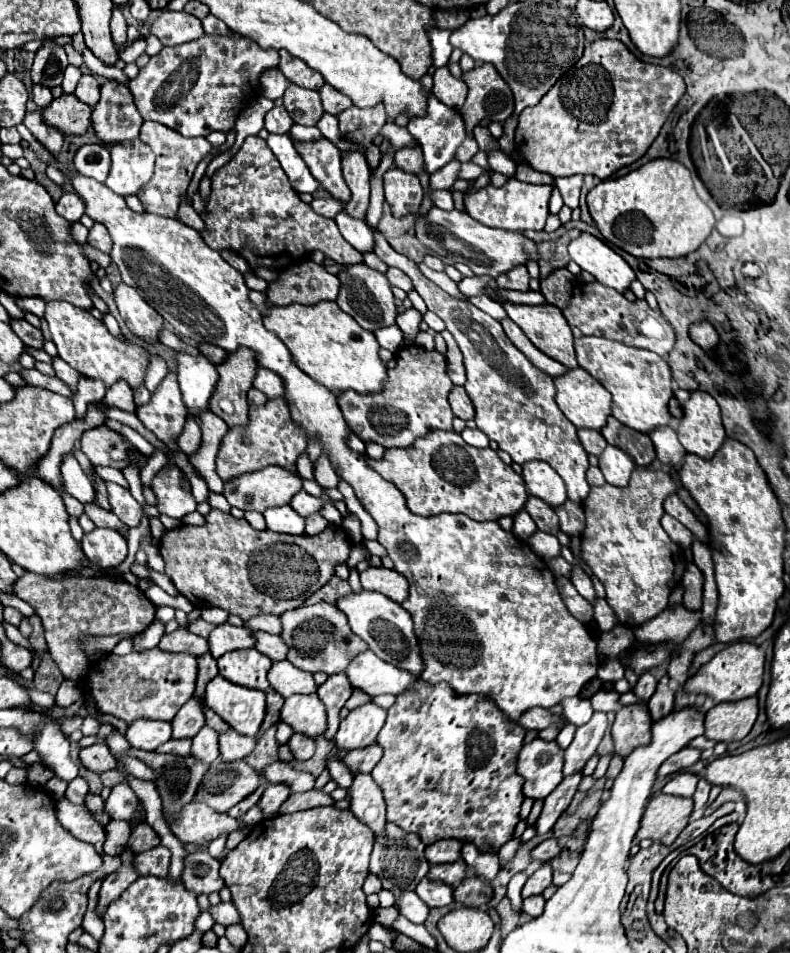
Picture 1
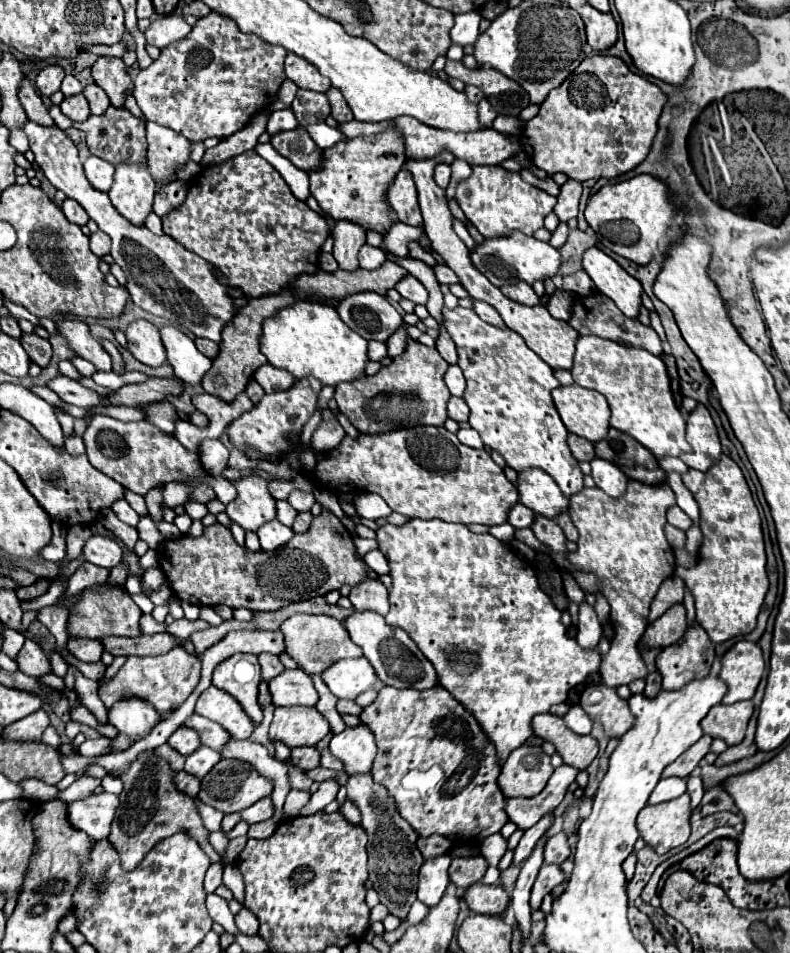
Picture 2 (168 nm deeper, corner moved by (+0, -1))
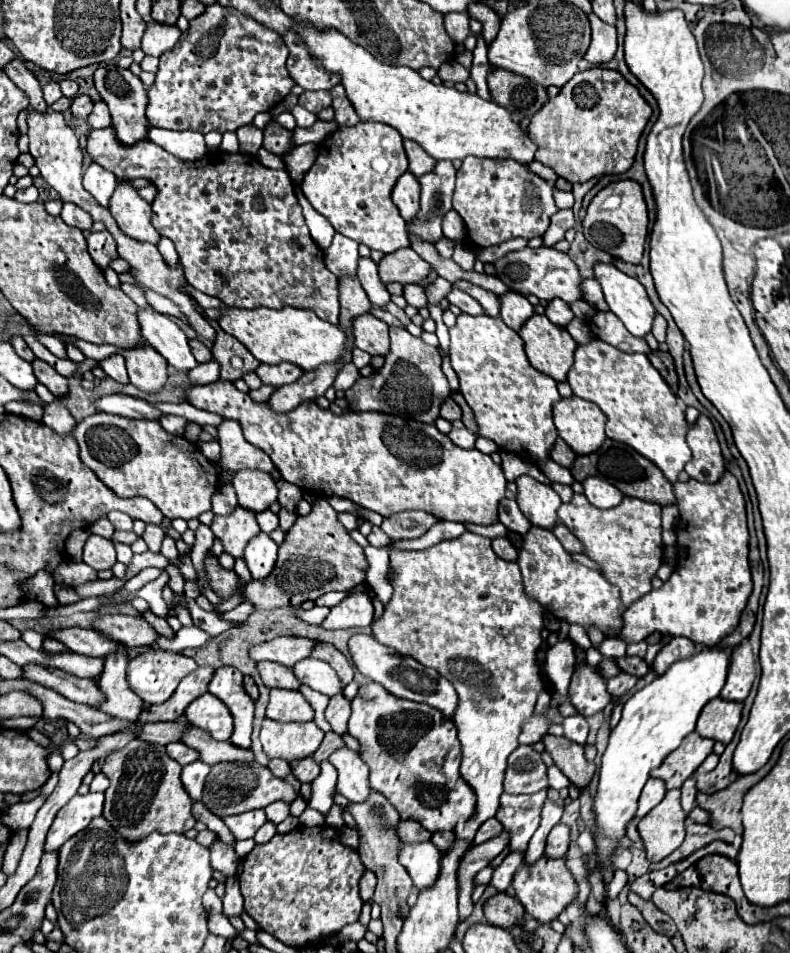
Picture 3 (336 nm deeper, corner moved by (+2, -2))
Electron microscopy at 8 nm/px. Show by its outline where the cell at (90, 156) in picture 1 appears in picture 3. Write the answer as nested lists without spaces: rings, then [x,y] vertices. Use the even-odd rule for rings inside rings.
[[[93,163],[83,175],[83,187],[103,207],[109,207],[109,199],[111,199],[111,195],[115,191],[115,185],[117,185],[117,177],[111,171],[107,171],[101,165],[97,165],[97,163]]]

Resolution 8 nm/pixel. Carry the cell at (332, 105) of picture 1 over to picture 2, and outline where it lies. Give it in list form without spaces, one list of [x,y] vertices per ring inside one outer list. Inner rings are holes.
[[[329,88],[325,92],[325,96],[329,98],[329,104],[331,104],[331,116],[341,124],[341,122],[349,122],[353,120],[353,114],[351,114],[351,108],[347,106],[345,98],[341,96],[341,92],[337,88]]]

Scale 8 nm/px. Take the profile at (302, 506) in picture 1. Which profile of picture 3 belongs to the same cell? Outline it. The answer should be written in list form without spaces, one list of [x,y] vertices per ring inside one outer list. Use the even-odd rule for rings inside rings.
[[[267,509],[267,511],[257,513],[257,515],[255,515],[255,519],[257,519],[257,525],[259,525],[259,529],[261,529],[263,533],[271,533],[273,529],[277,529],[277,527],[279,527],[279,519],[277,519],[277,515],[275,515],[275,513],[271,513],[269,509]]]

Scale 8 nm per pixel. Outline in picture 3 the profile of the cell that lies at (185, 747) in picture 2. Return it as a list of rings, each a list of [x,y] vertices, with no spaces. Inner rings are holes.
[[[179,741],[167,745],[167,755],[171,755],[171,759],[175,759],[179,765],[189,765],[191,761],[199,759],[199,753],[195,749],[191,749]]]

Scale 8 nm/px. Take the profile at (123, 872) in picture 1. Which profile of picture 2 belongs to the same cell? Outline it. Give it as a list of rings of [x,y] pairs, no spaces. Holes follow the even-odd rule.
[[[151,750],[143,752],[137,756],[137,760],[131,764],[131,768],[121,776],[125,788],[119,796],[121,804],[117,808],[113,826],[111,826],[111,844],[115,846],[115,850],[121,856],[121,870],[131,872],[135,870],[141,860],[145,858],[145,854],[163,838],[169,838],[177,832],[185,832],[189,836],[193,836],[195,840],[199,840],[201,848],[211,856],[211,860],[219,860],[217,852],[213,850],[213,846],[209,844],[209,830],[203,826],[203,820],[193,804],[193,800],[179,792],[173,786],[173,770],[169,768],[169,764],[165,764],[165,760],[157,758]]]

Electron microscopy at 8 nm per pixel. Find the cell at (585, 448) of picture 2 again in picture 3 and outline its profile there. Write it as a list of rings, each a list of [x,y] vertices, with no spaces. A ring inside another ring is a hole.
[[[557,439],[551,449],[551,461],[555,461],[561,467],[571,467],[573,459],[575,459],[575,453],[565,445],[563,439]]]

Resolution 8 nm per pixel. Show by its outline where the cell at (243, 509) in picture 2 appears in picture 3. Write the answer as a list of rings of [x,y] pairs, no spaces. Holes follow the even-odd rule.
[[[237,507],[227,517],[215,517],[211,531],[215,539],[221,541],[225,553],[229,553],[233,559],[241,559],[245,545],[259,535],[259,525],[253,511]]]

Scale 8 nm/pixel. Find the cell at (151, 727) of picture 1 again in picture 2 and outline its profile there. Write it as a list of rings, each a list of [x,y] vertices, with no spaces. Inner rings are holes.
[[[129,698],[117,702],[109,710],[109,722],[123,734],[141,740],[153,732],[153,728],[161,722],[157,710],[139,698]]]

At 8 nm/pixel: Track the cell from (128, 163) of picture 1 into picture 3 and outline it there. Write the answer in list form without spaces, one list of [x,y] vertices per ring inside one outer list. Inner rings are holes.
[[[119,183],[111,203],[109,211],[113,219],[117,221],[117,227],[135,241],[147,241],[157,245],[161,235],[151,225],[151,205],[143,201],[129,183]]]

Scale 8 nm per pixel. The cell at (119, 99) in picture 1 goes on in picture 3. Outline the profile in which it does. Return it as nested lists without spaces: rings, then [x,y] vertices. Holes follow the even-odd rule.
[[[113,127],[93,129],[89,133],[87,151],[95,163],[111,171],[117,179],[143,177],[157,187],[155,201],[151,203],[153,227],[175,243],[189,285],[221,299],[227,307],[301,307],[315,311],[333,325],[339,323],[339,279],[325,267],[325,255],[309,235],[287,171],[267,169],[249,153],[227,153],[217,149],[197,161],[183,161],[151,141],[125,147],[117,141]]]

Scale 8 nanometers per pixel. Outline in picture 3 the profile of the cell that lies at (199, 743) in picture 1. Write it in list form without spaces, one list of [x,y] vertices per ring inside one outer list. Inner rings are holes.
[[[195,761],[195,763],[189,763],[189,765],[183,767],[181,781],[183,781],[183,787],[189,793],[191,801],[201,801],[203,783],[205,783],[205,777],[207,777],[209,769],[211,767],[207,763],[203,763],[203,761]]]

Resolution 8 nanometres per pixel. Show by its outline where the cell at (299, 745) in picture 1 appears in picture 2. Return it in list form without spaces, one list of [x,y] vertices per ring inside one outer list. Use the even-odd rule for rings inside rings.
[[[293,748],[291,762],[301,770],[311,770],[319,766],[319,752],[317,748]]]

